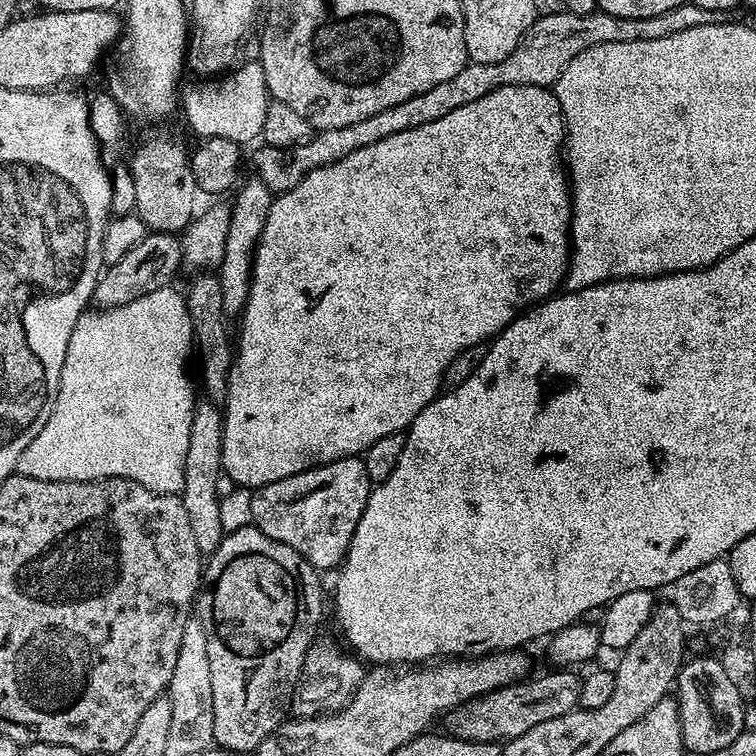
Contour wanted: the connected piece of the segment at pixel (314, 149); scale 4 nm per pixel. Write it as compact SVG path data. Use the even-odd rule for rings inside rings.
M685 2L682 6L674 6L674 10L665 10L663 14L654 14L651 18L618 18L614 14L599 10L590 14L570 14L563 10L552 12L549 16L540 14L530 30L526 30L522 42L518 42L518 46L514 46L514 50L510 50L510 54L506 54L502 62L469 62L462 70L458 70L458 74L454 74L454 78L449 78L439 86L433 86L426 90L426 94L414 94L414 98L406 98L406 102L398 102L398 106L390 106L390 110L370 114L370 118L362 118L362 122L354 122L354 126L319 129L304 143L296 144L292 148L260 146L256 152L254 172L269 191L279 194L298 186L298 182L302 182L302 178L310 174L310 170L338 162L338 158L346 158L346 154L362 150L362 146L382 142L382 138L390 138L390 134L402 134L402 130L426 126L426 122L434 122L434 118L442 118L450 114L450 110L458 110L458 106L478 102L478 98L490 94L490 90L498 90L502 86L547 88L555 85L556 79L560 77L562 70L566 70L568 63L590 46L606 42L638 42L650 38L666 38L681 30L692 30L694 26L726 24L729 20L729 13L702 10L702 6L695 2Z

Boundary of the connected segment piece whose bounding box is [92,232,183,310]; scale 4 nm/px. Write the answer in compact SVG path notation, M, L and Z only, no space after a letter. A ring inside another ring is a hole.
M150 232L121 261L109 265L101 273L92 295L93 303L102 310L117 308L132 302L134 298L144 297L155 290L169 287L171 279L177 270L181 269L182 263L180 240L173 233Z

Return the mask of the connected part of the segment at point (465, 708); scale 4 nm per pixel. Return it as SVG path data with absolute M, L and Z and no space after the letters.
M572 670L551 671L545 676L533 675L531 678L517 680L515 684L508 684L449 709L442 716L442 723L448 727L445 728L447 735L457 740L500 744L526 734L526 730L550 718L562 718L562 714L570 714L580 703L581 677L575 676Z

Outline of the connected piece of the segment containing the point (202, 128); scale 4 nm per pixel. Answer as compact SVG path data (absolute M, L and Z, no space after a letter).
M258 60L246 62L219 78L196 80L187 84L180 92L180 112L191 130L201 139L210 137L228 138L235 144L246 146L262 135L262 125L266 120L266 110L270 103L266 74Z

